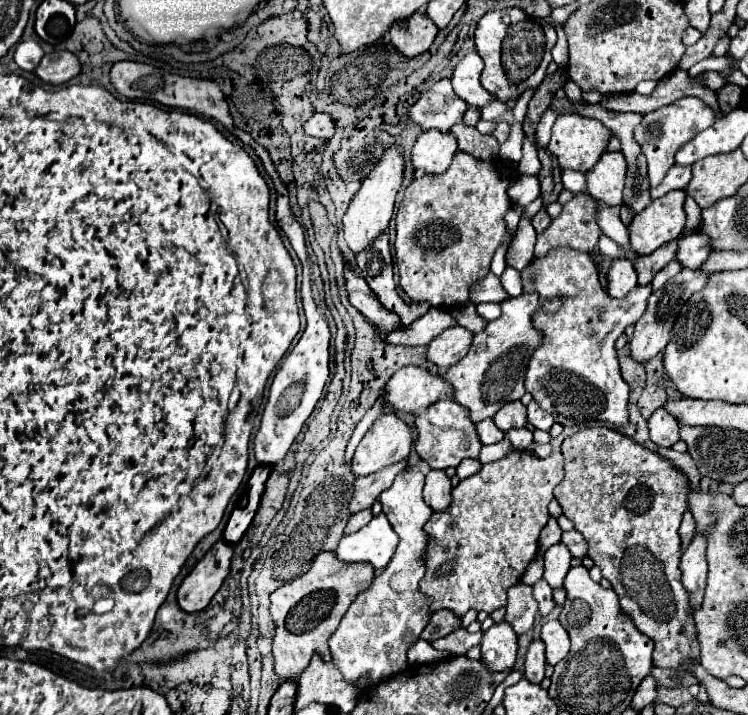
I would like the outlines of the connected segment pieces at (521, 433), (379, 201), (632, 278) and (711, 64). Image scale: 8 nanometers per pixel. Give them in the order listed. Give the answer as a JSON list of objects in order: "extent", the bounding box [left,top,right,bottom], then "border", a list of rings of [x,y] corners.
[{"extent":[506,427,532,451],"border":[[[524,427],[524,429],[510,429],[510,431],[506,433],[506,439],[514,445],[514,449],[526,451],[528,445],[532,443],[532,431],[528,431],[526,427]]]},{"extent":[344,147,404,255],"border":[[[398,147],[386,149],[382,161],[374,167],[374,171],[362,181],[360,191],[354,195],[346,215],[344,215],[344,239],[354,255],[364,251],[368,245],[374,243],[378,235],[382,235],[388,229],[392,211],[394,211],[394,199],[402,183],[402,171],[404,171],[404,159]]]},{"extent":[606,259,638,297],"border":[[[628,259],[612,261],[606,281],[608,281],[608,295],[610,297],[624,297],[630,289],[634,289],[638,285],[632,261],[628,261]]]},{"extent":[688,57,728,76],"border":[[[708,57],[697,64],[693,65],[688,71],[689,76],[697,76],[706,71],[722,71],[728,67],[728,57]]]}]

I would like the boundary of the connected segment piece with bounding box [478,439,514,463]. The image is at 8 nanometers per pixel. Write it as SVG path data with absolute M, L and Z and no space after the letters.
M502 439L500 443L494 443L494 445L484 445L482 451L480 451L480 457L478 461L480 463L492 463L492 461L498 461L502 457L506 457L510 451L514 451L506 439Z

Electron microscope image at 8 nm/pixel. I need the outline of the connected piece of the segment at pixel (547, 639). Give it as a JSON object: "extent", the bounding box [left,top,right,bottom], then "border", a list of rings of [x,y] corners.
{"extent":[540,621,570,665],"border":[[[558,621],[544,623],[542,631],[540,631],[540,639],[546,645],[546,661],[550,665],[556,665],[558,661],[562,661],[568,655],[568,651],[570,651],[568,633]]]}

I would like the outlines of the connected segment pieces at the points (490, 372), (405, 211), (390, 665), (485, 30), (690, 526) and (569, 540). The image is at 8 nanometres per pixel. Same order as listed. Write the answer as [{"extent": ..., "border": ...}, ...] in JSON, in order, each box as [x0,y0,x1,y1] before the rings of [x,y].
[{"extent":[444,295,542,423],"border":[[[536,295],[510,297],[500,305],[502,315],[496,321],[490,321],[480,333],[476,333],[472,337],[468,355],[444,373],[444,381],[448,381],[454,389],[454,401],[470,411],[472,423],[494,417],[502,405],[518,401],[524,395],[524,369],[528,365],[528,357],[542,341],[540,331],[532,327],[532,313],[540,309]]]},{"extent":[394,153,512,309],"border":[[[456,153],[450,167],[440,177],[420,175],[410,183],[396,211],[394,249],[400,269],[400,287],[414,303],[426,301],[432,307],[452,309],[468,301],[470,287],[490,271],[490,259],[504,239],[504,213],[512,207],[506,189],[508,181],[500,179],[494,163],[476,161],[476,157],[468,153]]]},{"extent":[328,461,432,683],"border":[[[420,461],[418,465],[408,465],[400,475],[396,475],[390,489],[386,489],[378,501],[382,503],[382,513],[390,521],[392,529],[398,533],[400,543],[388,567],[374,577],[372,585],[358,593],[356,601],[344,613],[334,635],[328,639],[334,665],[344,673],[348,683],[356,683],[362,675],[368,675],[370,683],[384,681],[408,665],[406,651],[420,639],[420,633],[428,625],[428,597],[418,589],[418,581],[424,577],[422,551],[426,549],[428,537],[422,527],[430,519],[432,509],[422,499],[424,477],[430,467]]]},{"extent":[476,7,556,103],"border":[[[518,7],[486,13],[476,27],[476,51],[484,61],[480,83],[500,103],[518,99],[526,89],[536,89],[544,79],[554,43],[556,31],[542,19],[530,19]]]},{"extent":[680,511,696,551],"border":[[[690,511],[684,513],[684,519],[682,519],[682,525],[680,525],[680,537],[682,537],[682,551],[690,545],[692,537],[696,533],[696,523],[694,523],[694,517]]]},{"extent":[562,529,588,557],"border":[[[572,529],[572,531],[564,531],[562,533],[562,543],[568,547],[568,551],[574,555],[574,557],[584,557],[586,555],[586,551],[588,551],[588,545],[586,545],[586,541],[584,541],[584,537],[576,531],[576,529]]]}]

